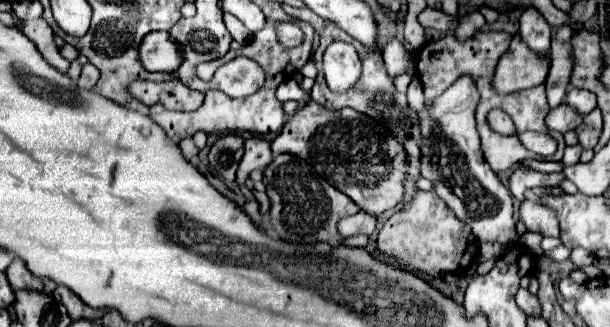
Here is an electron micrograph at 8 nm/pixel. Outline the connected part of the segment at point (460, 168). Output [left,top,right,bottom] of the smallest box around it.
[421,76,517,244]

